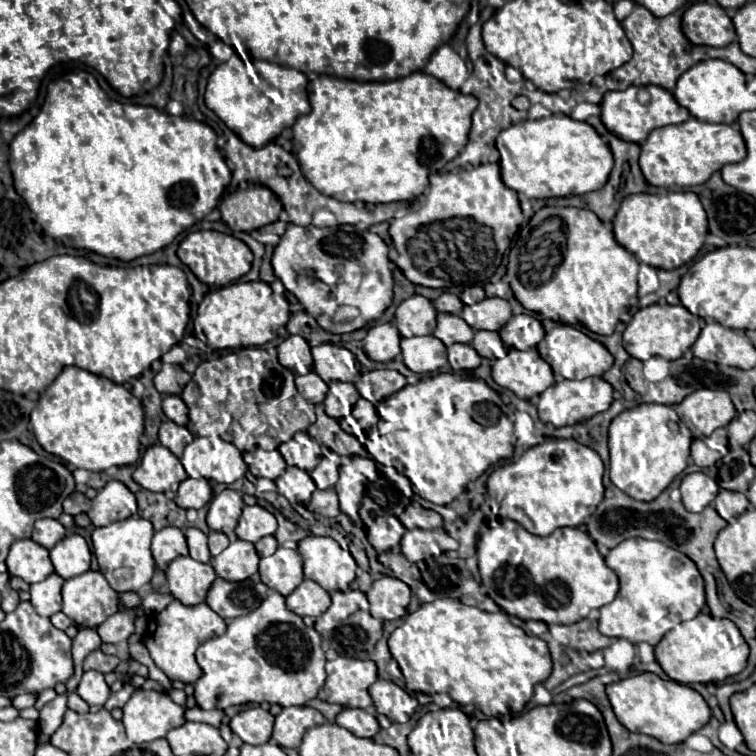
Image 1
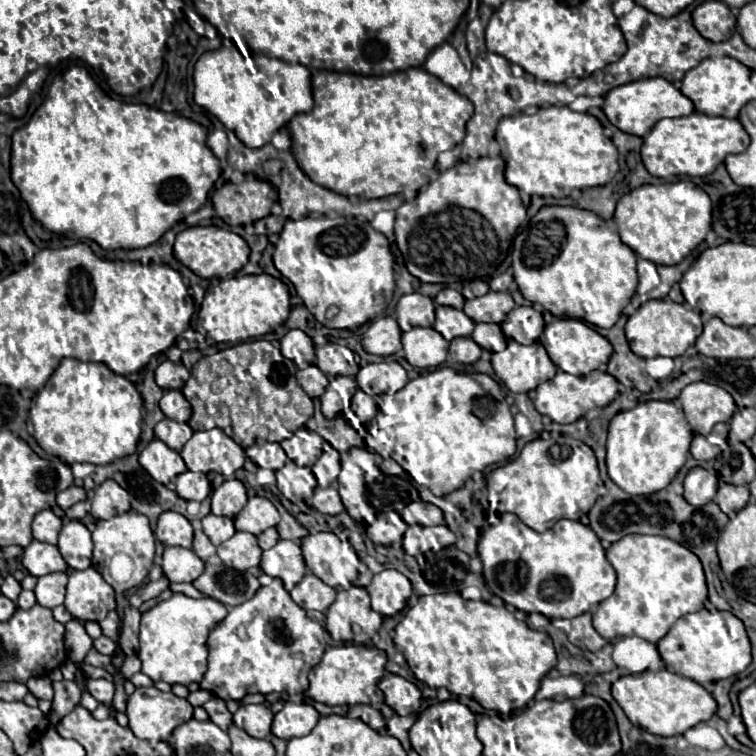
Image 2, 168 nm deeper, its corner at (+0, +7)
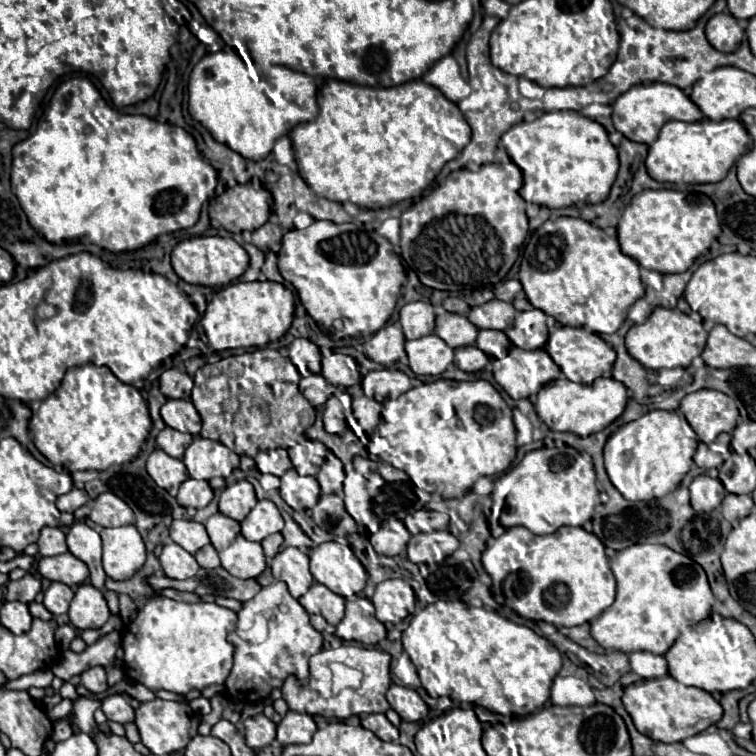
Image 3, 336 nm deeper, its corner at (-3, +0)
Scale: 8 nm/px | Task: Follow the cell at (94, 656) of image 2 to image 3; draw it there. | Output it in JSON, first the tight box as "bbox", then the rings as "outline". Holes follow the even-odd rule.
{"bbox":[81,666,109,694],"outline":[[[95,666],[95,668],[89,668],[81,674],[81,684],[93,692],[93,694],[101,694],[105,692],[109,686],[107,686],[107,678],[105,678],[105,668],[103,666]]]}

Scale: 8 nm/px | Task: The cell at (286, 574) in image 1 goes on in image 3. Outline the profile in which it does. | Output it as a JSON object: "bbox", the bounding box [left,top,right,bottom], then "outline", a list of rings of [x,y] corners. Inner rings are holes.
{"bbox":[273,548,313,598],"outline":[[[285,548],[273,558],[273,576],[275,580],[283,580],[289,586],[293,598],[303,596],[313,584],[313,576],[309,572],[309,556],[297,548]]]}

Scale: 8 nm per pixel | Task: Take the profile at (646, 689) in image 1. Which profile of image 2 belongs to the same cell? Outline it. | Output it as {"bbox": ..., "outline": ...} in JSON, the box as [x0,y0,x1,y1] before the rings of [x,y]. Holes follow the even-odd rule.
{"bbox":[612,669,716,737],"outline":[[[668,669],[624,675],[612,685],[612,697],[624,709],[632,725],[662,737],[682,735],[686,729],[708,721],[716,713],[716,701],[702,685]]]}

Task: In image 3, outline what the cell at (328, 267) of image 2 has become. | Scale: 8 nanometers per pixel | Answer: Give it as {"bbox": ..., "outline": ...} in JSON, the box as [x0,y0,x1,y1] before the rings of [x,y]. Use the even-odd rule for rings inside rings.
{"bbox":[279,220,407,336],"outline":[[[315,220],[305,230],[289,230],[283,236],[281,250],[279,250],[279,272],[287,282],[295,286],[307,314],[329,334],[331,332],[371,332],[371,336],[387,324],[389,316],[395,310],[401,286],[407,278],[401,258],[387,238],[379,236],[373,230],[367,230],[359,222],[335,224],[331,220]],[[335,320],[343,322],[343,330],[337,330],[333,326]]]}

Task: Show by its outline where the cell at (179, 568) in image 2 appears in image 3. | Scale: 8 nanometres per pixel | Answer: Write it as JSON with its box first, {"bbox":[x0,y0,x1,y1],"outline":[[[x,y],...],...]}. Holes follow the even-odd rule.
{"bbox":[159,542,199,580],"outline":[[[175,542],[163,546],[163,552],[159,556],[159,562],[163,566],[163,572],[169,578],[175,578],[175,580],[191,578],[199,570],[197,560],[187,550],[183,550],[179,544],[175,544]]]}

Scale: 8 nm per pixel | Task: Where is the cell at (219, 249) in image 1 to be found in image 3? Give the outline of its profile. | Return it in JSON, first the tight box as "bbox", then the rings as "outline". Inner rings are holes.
{"bbox":[173,236,249,286],"outline":[[[195,236],[189,240],[179,242],[173,252],[173,270],[179,278],[183,278],[189,284],[201,284],[201,286],[227,286],[233,280],[237,280],[249,266],[247,252],[233,240],[233,238],[221,238],[221,236]]]}

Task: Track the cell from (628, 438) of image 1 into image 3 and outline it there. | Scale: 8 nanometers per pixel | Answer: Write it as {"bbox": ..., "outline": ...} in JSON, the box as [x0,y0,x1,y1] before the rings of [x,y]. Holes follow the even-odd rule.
{"bbox":[605,410,697,500],"outline":[[[651,410],[621,426],[605,444],[605,470],[627,500],[653,500],[673,492],[693,464],[697,434],[677,412]]]}

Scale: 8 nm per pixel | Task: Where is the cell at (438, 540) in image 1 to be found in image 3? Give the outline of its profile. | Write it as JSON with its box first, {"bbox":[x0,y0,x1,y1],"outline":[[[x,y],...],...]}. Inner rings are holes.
{"bbox":[407,530,459,573],"outline":[[[447,530],[421,533],[411,538],[407,546],[407,557],[415,564],[425,564],[433,573],[448,557],[443,550],[456,551],[459,546],[458,539]]]}

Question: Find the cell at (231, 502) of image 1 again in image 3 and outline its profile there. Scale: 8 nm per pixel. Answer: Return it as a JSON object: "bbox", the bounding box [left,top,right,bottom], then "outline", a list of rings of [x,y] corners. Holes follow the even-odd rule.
{"bbox":[219,480,257,520],"outline":[[[239,480],[233,486],[227,486],[219,498],[219,512],[233,518],[233,520],[243,520],[253,506],[257,504],[255,490],[247,480]]]}

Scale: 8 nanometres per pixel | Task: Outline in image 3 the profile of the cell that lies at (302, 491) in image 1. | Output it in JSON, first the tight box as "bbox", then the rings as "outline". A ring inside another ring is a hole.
{"bbox":[281,468,321,512],"outline":[[[293,468],[281,476],[281,498],[297,512],[309,510],[321,496],[319,482],[313,476],[299,476]]]}

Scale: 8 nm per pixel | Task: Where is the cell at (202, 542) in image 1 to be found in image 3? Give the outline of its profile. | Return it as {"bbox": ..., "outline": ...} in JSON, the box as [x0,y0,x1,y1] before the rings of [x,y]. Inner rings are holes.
{"bbox":[195,544,221,570],"outline":[[[213,544],[203,546],[203,548],[195,554],[195,558],[197,558],[199,566],[201,566],[201,568],[207,568],[207,570],[221,566],[221,564],[219,564],[219,556],[217,556],[217,550],[213,548]]]}

